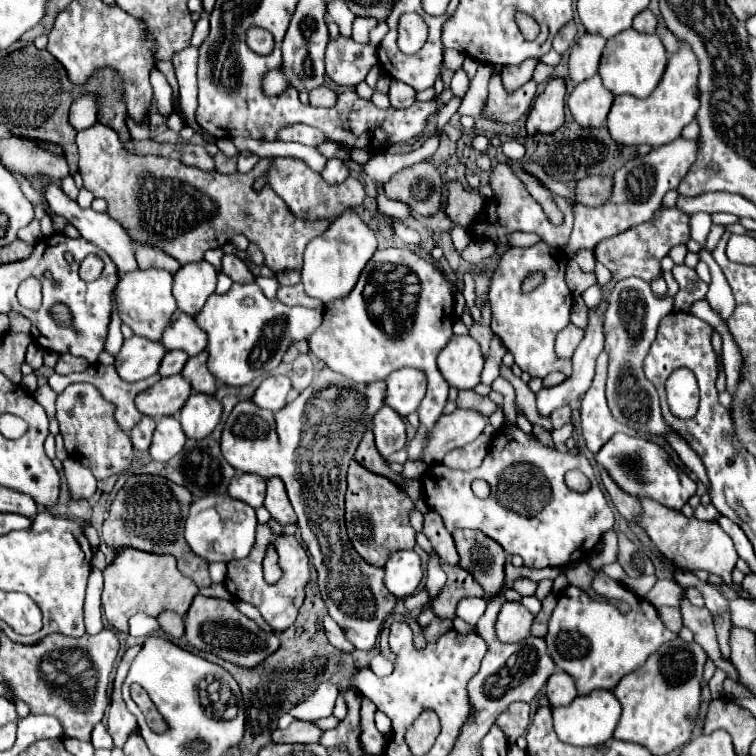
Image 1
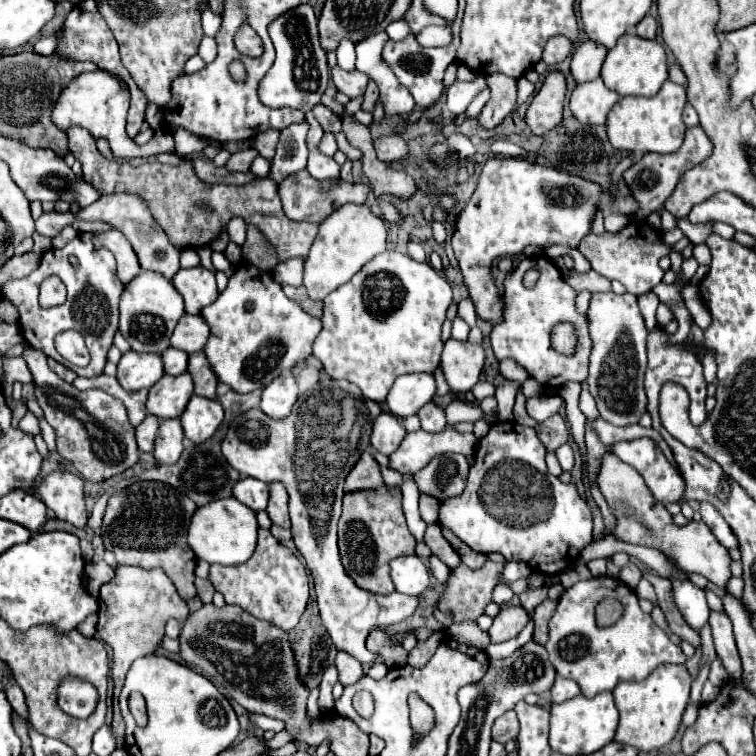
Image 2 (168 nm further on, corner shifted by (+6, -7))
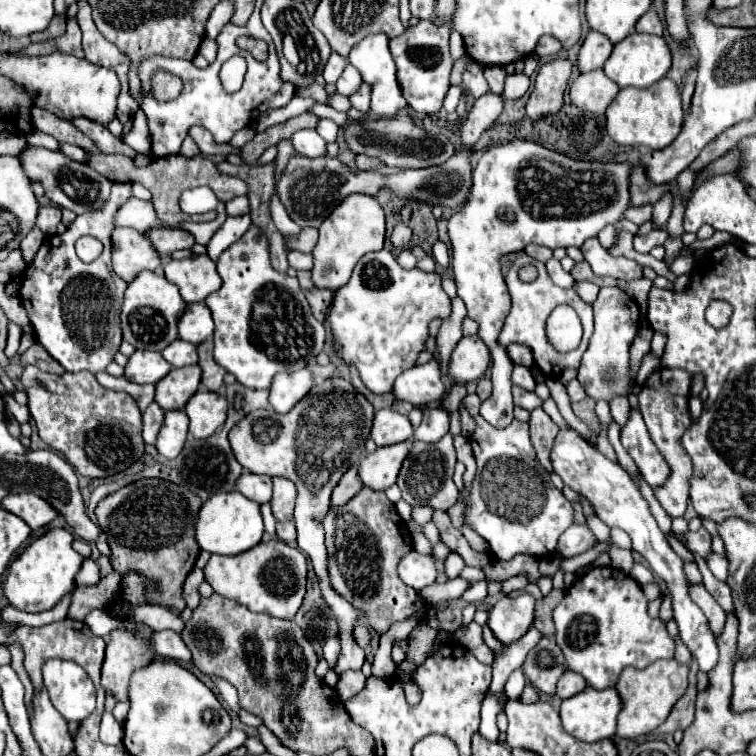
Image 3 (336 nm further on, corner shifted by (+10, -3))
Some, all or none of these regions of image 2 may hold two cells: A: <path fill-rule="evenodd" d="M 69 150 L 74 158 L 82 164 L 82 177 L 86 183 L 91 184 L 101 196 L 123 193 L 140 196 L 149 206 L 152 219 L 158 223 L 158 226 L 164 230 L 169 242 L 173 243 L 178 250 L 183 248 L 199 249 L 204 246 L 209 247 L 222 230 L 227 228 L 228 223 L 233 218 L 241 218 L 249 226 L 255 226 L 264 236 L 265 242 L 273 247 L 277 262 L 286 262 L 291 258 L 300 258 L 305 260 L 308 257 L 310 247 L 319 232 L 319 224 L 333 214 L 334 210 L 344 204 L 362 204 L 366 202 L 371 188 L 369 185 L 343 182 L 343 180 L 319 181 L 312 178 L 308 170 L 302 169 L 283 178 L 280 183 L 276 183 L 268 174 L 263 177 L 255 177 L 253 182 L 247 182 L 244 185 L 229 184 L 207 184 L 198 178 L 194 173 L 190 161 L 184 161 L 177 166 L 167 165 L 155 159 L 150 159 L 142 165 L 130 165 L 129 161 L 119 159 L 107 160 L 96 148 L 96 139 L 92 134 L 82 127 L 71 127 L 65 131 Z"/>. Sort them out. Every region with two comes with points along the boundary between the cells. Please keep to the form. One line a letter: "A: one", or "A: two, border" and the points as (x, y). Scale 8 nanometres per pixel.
A: two, border (278, 183), (276, 189), (283, 212), (291, 219), (310, 221), (318, 225)

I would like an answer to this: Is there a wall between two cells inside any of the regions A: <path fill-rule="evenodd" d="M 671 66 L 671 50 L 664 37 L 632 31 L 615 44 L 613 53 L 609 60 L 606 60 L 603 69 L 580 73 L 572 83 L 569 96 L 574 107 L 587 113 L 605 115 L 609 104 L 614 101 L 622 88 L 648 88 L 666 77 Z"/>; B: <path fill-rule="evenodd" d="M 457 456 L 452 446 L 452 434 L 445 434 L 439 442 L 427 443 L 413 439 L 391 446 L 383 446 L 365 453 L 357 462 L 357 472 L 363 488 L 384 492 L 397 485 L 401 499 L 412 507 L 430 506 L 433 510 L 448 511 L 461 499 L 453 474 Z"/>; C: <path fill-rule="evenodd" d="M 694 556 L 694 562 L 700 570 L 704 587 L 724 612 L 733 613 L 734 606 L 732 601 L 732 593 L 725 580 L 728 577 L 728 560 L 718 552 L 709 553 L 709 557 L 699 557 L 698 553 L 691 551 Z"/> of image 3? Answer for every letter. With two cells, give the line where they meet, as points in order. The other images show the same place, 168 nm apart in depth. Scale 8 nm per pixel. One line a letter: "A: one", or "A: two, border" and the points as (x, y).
A: two, border (603, 69), (611, 78), (621, 88)
B: two, border (414, 440), (397, 473), (397, 484)
C: two, border (706, 559), (707, 567), (719, 579), (724, 581)

